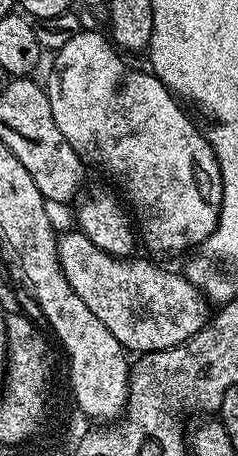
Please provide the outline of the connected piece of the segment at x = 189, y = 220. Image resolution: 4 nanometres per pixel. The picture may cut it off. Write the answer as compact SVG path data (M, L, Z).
M82 30L75 34L75 38L71 38L71 42L67 42L67 46L56 49L54 56L57 57L54 58L53 69L49 72L47 91L51 102L51 114L55 114L55 122L59 126L59 131L63 133L63 138L67 138L67 142L71 142L73 149L81 155L82 161L88 162L90 165L92 165L91 163L98 164L99 167L106 168L113 175L114 182L121 187L122 193L120 192L120 195L127 201L128 207L135 217L140 243L143 248L145 244L146 250L150 252L146 253L150 257L161 258L157 256L169 256L172 252L185 252L188 248L195 247L196 244L197 247L204 245L206 238L215 230L221 213L221 171L219 170L219 162L213 153L213 147L209 145L203 132L200 132L189 121L188 114L180 108L182 105L179 103L178 97L170 92L167 85L158 76L154 76L152 71L140 72L139 69L125 64L126 57L118 51L112 39L104 31L101 32Z

